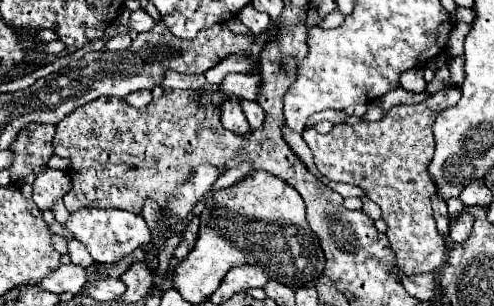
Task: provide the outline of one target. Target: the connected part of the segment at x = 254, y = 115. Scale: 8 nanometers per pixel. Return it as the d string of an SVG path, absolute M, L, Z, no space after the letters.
M241 101L243 105L243 113L249 121L251 129L263 129L263 121L265 121L265 111L261 109L261 105L257 101Z

